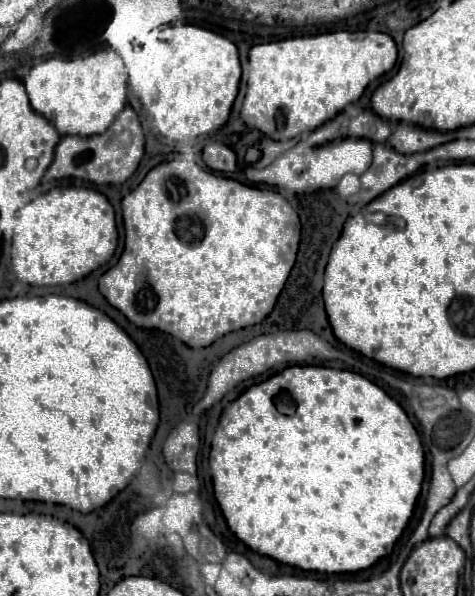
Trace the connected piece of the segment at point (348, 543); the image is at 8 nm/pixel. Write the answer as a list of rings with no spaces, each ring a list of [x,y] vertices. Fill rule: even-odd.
[[[291,366],[283,372],[275,374],[273,378],[251,386],[247,392],[243,392],[235,402],[231,402],[215,430],[213,442],[211,442],[211,476],[215,486],[215,500],[223,510],[223,516],[229,524],[229,528],[235,532],[239,540],[243,540],[249,548],[253,548],[259,554],[265,554],[277,562],[289,564],[293,568],[305,570],[305,572],[321,572],[321,574],[341,574],[341,572],[359,572],[371,568],[379,558],[387,556],[403,530],[407,528],[417,496],[421,492],[421,482],[425,474],[425,454],[419,440],[419,434],[403,408],[385,394],[379,386],[369,382],[367,378],[349,372],[349,370],[335,370],[335,368],[321,368],[321,366]],[[281,392],[293,394],[297,402],[295,416],[283,416],[277,412],[273,398]]]

